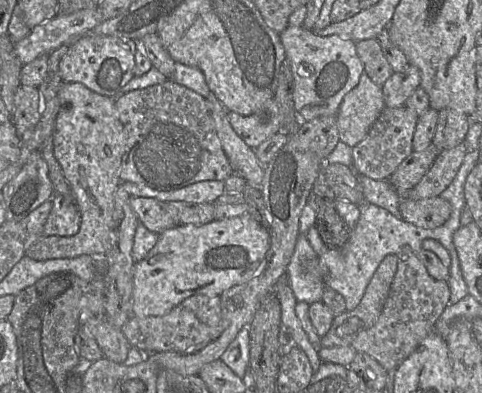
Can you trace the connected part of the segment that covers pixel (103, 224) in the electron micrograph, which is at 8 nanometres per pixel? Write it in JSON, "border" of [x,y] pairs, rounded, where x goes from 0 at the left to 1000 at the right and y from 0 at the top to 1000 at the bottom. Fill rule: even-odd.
{"border":[[[131,209],[118,244],[122,277],[110,333],[110,387],[166,542],[166,583],[145,603],[89,601],[52,639],[52,649],[75,664],[168,649],[218,654],[230,626],[237,499],[251,468],[249,425],[261,382],[257,326],[234,252],[197,237],[170,211]]]}

